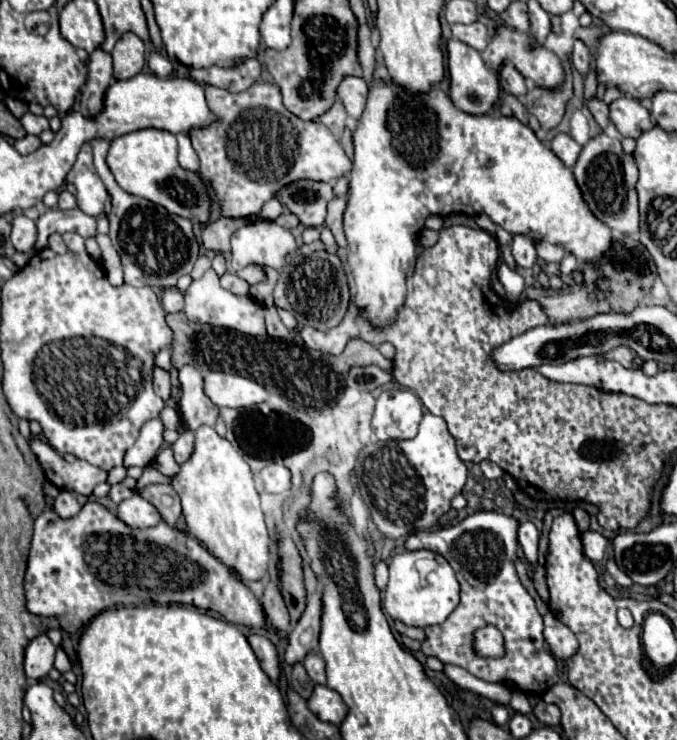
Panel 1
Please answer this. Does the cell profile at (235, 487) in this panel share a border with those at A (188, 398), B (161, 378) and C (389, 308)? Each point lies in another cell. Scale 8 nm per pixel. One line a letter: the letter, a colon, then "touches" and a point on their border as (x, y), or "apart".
A: touches (204, 424)
B: apart
C: apart

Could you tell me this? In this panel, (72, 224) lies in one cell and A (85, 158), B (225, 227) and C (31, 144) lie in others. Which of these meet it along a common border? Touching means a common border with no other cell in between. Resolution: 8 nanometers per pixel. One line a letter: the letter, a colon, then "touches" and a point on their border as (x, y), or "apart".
A: touches (85, 212)
B: apart
C: apart

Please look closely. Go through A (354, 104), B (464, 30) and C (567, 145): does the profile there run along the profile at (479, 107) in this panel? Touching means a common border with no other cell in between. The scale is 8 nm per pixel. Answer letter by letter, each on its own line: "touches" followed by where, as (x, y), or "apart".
A: apart
B: touches (465, 43)
C: apart

